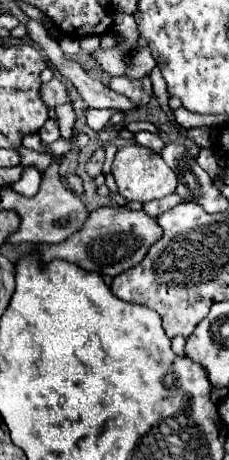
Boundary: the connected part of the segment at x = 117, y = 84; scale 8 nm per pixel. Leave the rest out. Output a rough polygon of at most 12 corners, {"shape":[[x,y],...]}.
{"shape":[[114,76],[108,88],[132,102],[148,104],[152,94],[150,76]]}

